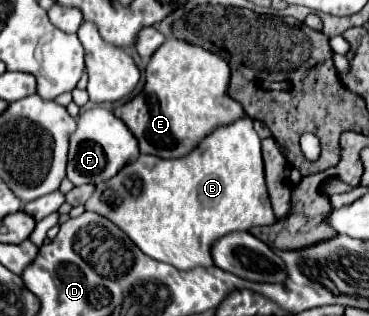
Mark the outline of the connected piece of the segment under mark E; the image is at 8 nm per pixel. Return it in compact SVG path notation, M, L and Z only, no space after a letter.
M171 37L151 55L151 61L145 65L143 91L139 95L135 95L131 101L127 101L125 105L113 109L113 115L123 119L127 129L131 129L131 133L135 135L135 139L139 143L141 153L157 155L157 157L163 157L163 159L183 157L207 133L211 133L211 129L215 129L219 125L225 125L225 123L231 123L231 121L245 115L241 105L227 95L229 75L231 75L231 69L227 65L227 61L223 61L219 55L207 53L205 49L199 49L191 43L185 43L185 41L179 41L179 39Z

